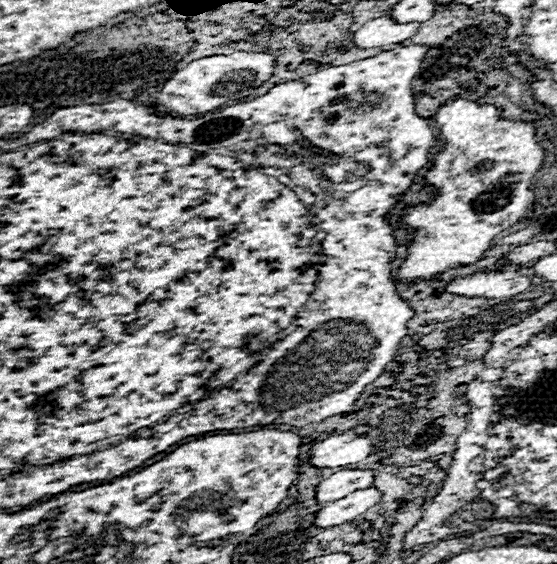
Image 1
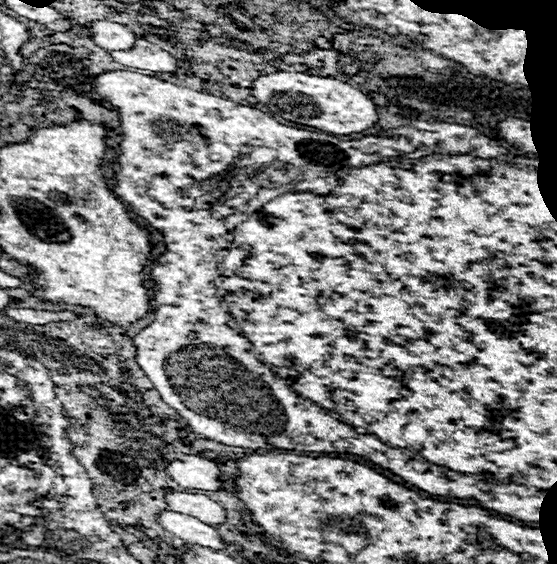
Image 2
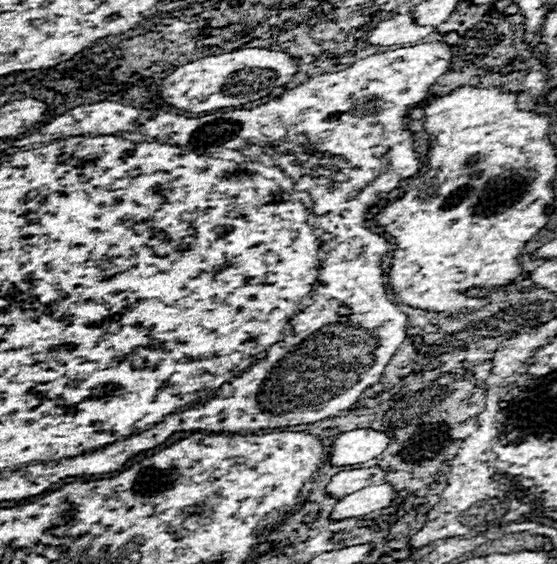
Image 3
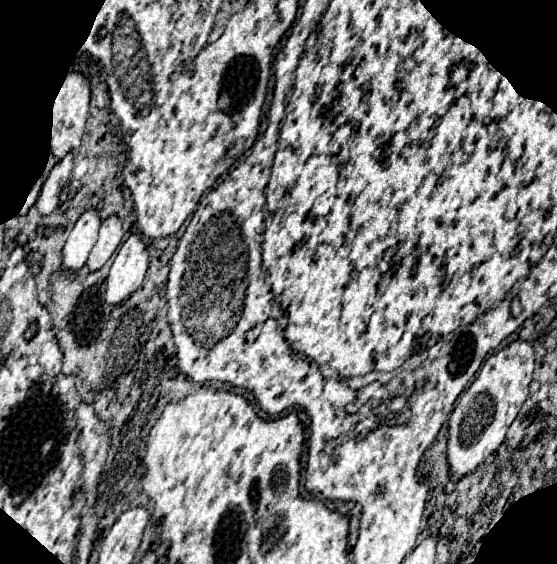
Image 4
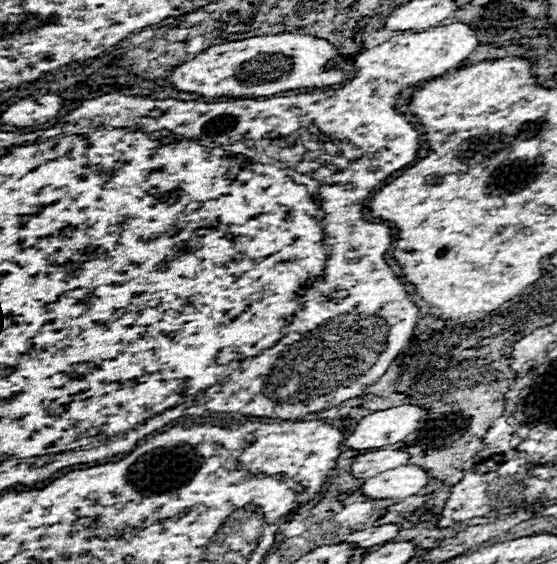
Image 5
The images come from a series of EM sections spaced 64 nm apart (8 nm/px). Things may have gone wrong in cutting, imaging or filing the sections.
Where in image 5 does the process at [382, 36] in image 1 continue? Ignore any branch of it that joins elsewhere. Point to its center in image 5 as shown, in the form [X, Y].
[422, 14]

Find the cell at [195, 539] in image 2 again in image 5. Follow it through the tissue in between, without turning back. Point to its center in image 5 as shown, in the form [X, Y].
[403, 482]

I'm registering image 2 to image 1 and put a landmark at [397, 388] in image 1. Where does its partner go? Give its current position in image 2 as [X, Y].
[150, 417]

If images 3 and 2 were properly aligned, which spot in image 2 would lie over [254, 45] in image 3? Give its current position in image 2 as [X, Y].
[281, 65]

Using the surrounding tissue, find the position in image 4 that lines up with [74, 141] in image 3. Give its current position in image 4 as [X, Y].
[547, 240]

